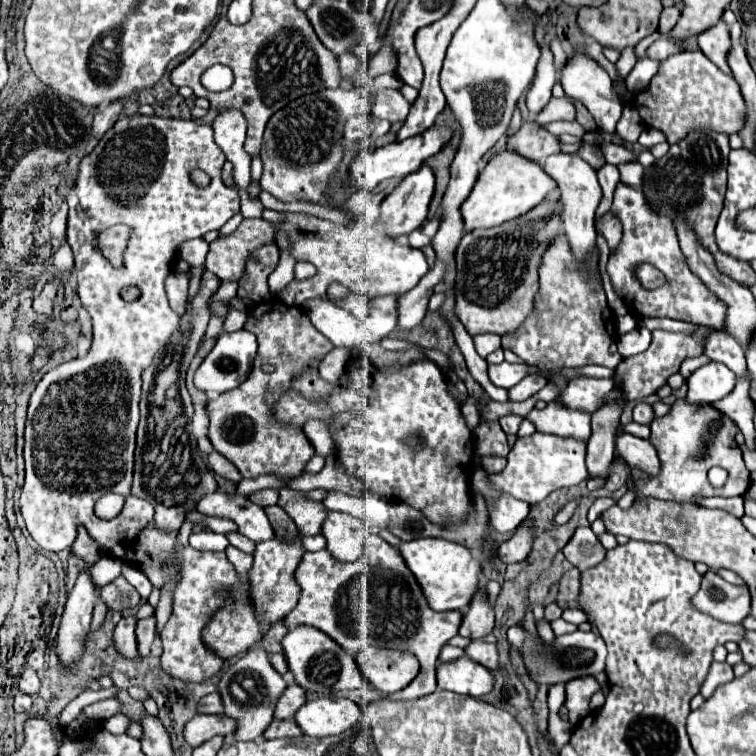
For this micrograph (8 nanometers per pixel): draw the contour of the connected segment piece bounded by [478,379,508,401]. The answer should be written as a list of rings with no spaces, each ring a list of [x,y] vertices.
[[[490,379],[478,381],[478,383],[484,387],[484,391],[490,395],[490,399],[494,399],[494,401],[506,401],[506,399],[508,399],[508,391],[506,391],[506,389],[500,389],[500,387],[496,387],[496,385],[492,385]]]

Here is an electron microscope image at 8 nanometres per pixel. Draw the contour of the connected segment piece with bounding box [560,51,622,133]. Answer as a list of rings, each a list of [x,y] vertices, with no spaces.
[[[576,51],[576,53],[572,53],[568,57],[568,61],[566,61],[566,65],[562,67],[560,73],[562,73],[560,83],[562,83],[564,91],[566,91],[566,95],[582,101],[588,107],[588,111],[596,119],[598,129],[602,129],[606,133],[614,133],[616,131],[616,123],[618,123],[618,119],[622,115],[622,103],[618,105],[618,99],[614,97],[610,75],[590,55],[580,53],[580,51]]]

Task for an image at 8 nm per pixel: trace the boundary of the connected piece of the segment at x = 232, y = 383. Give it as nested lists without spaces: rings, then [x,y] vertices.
[[[242,329],[242,331],[234,331],[234,333],[222,333],[194,375],[196,389],[200,389],[204,393],[220,395],[220,393],[226,393],[234,387],[238,387],[240,383],[246,381],[246,377],[252,369],[254,355],[256,355],[256,337],[250,331]]]

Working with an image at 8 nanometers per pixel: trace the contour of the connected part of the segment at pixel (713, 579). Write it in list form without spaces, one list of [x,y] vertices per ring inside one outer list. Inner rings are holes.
[[[708,571],[702,577],[702,585],[690,603],[694,609],[724,623],[742,623],[744,617],[750,615],[748,587],[732,585],[714,571]]]

